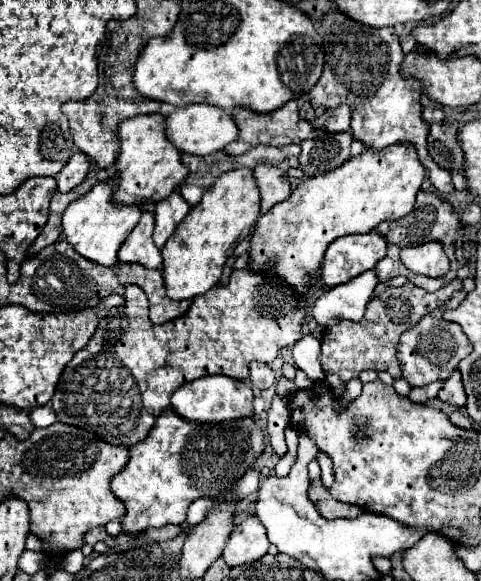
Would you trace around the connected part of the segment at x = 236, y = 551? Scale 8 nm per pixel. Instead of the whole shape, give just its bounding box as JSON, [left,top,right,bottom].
[222,515,270,565]

